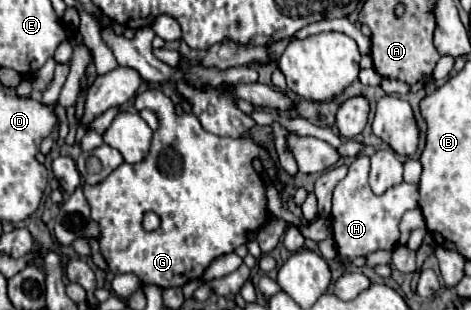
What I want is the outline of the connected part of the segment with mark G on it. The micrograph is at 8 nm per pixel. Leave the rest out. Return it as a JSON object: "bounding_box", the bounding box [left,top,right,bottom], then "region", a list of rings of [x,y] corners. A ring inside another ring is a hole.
{"bounding_box":[83,89,283,287],"region":[[[149,89],[137,95],[137,109],[151,109],[157,113],[159,129],[153,133],[151,149],[147,157],[139,163],[121,163],[105,181],[99,185],[83,185],[87,203],[91,205],[91,217],[101,225],[101,253],[109,263],[109,269],[119,273],[133,273],[143,283],[155,283],[159,287],[179,287],[193,279],[201,279],[205,269],[213,259],[233,253],[235,247],[245,245],[251,233],[257,233],[269,219],[267,209],[267,185],[265,177],[275,181],[279,195],[283,195],[283,183],[279,179],[279,169],[265,147],[257,145],[247,137],[219,137],[205,131],[193,113],[177,115],[173,101],[157,89]],[[253,159],[261,159],[263,175],[255,171]],[[145,211],[155,211],[161,217],[161,227],[157,231],[145,233],[141,219]]]}

